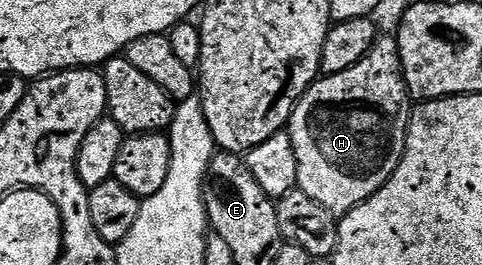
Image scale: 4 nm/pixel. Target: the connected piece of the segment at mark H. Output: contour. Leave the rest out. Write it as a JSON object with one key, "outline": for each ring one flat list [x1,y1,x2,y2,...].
{"outline":[[381,36,369,55,347,72,318,77,310,86,289,118,287,133,295,148,297,161,297,189,307,192,315,204,323,204,334,216,350,214,359,204,379,192,383,184,401,162,405,154,405,134,409,130,411,95,405,88,405,73,401,71,401,57,396,37]]}

